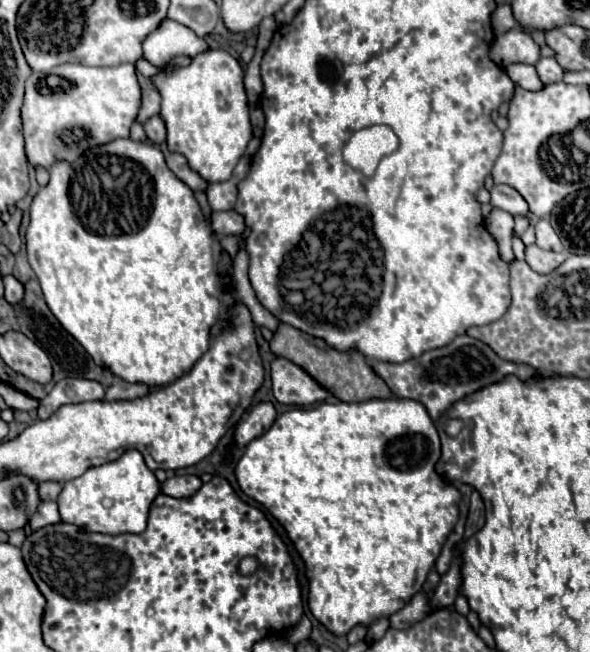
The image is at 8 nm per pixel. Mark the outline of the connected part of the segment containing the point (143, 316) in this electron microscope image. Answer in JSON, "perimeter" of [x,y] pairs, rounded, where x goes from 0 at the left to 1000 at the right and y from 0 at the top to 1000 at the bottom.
{"perimeter":[[[195,213],[192,219],[178,219],[171,225],[154,229],[154,250],[147,238],[124,250],[90,250],[90,256],[83,259],[83,281],[69,287],[53,308],[53,339],[42,354],[42,367],[49,406],[56,410],[69,434],[69,446],[86,480],[110,502],[110,508],[117,508],[141,529],[141,535],[158,548],[164,560],[181,563],[198,578],[219,587],[249,587],[256,594],[276,594],[280,587],[290,587],[293,581],[320,569],[320,563],[327,563],[327,557],[354,535],[354,505],[368,495],[375,474],[375,440],[361,394],[361,360],[327,293],[293,268],[293,262],[280,250],[276,232],[266,222],[225,213]]]}

